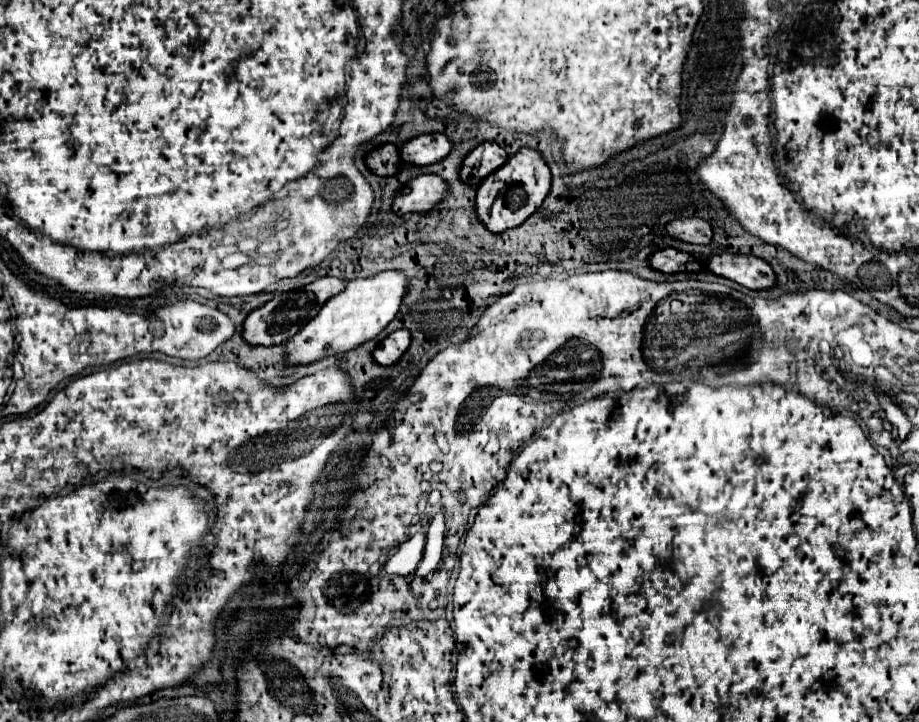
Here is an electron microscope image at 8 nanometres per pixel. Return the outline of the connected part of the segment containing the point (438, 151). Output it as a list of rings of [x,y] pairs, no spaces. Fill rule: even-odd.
[[[431,132],[431,134],[421,134],[399,150],[403,156],[403,162],[407,164],[417,164],[417,166],[427,166],[443,160],[451,152],[451,140],[443,132]]]

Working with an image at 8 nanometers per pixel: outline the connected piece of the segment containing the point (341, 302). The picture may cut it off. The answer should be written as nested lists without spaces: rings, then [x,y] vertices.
[[[383,270],[371,278],[351,280],[341,294],[327,300],[321,312],[287,342],[289,362],[307,364],[329,354],[353,350],[363,342],[375,338],[397,316],[401,302],[407,294],[407,286],[409,278],[403,270]]]

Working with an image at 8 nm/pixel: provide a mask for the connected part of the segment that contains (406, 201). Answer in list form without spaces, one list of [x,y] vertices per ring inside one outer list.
[[[421,174],[413,180],[409,180],[399,194],[393,200],[393,212],[395,214],[407,214],[407,212],[419,212],[427,214],[431,212],[449,192],[449,184],[435,174]]]

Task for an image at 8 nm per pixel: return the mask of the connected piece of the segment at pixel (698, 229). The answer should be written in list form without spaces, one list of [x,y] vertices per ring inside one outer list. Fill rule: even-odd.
[[[677,218],[667,224],[667,234],[691,242],[691,244],[709,244],[713,238],[711,226],[701,218]]]

